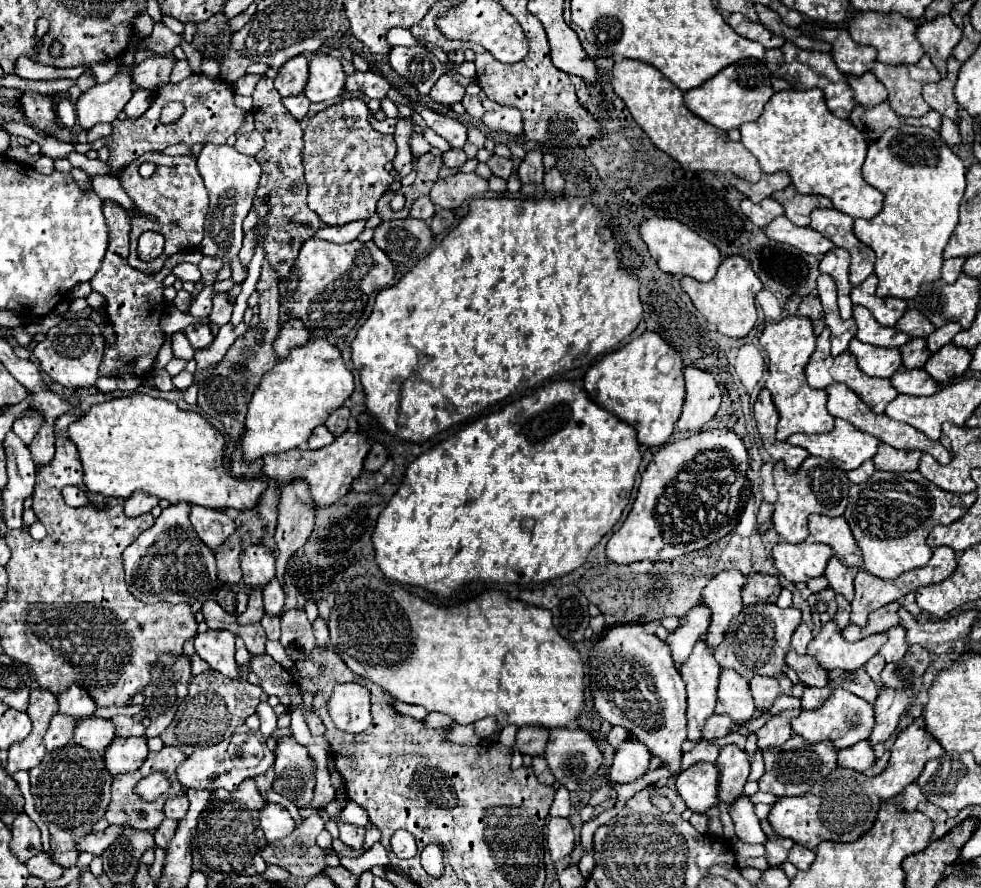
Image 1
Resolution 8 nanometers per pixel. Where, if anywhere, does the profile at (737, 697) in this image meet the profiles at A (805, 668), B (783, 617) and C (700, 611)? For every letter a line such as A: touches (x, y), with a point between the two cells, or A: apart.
A: apart
B: touches (736, 672)
C: apart

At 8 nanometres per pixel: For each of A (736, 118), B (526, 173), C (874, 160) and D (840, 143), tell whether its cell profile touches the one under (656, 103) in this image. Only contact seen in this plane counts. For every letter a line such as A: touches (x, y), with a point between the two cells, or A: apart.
A: touches (700, 116)
B: apart
C: apart
D: touches (754, 156)

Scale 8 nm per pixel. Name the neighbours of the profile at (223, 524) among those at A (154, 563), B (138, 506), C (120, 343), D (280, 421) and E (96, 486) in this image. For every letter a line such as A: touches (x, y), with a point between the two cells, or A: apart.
A: touches (196, 531)
B: apart
C: apart
D: apart
E: touches (206, 506)

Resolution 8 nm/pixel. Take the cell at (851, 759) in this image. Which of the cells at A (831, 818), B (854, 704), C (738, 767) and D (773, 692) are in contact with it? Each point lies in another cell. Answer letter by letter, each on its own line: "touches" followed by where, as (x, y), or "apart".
A: touches (850, 769)
B: touches (853, 744)
C: apart
D: apart

